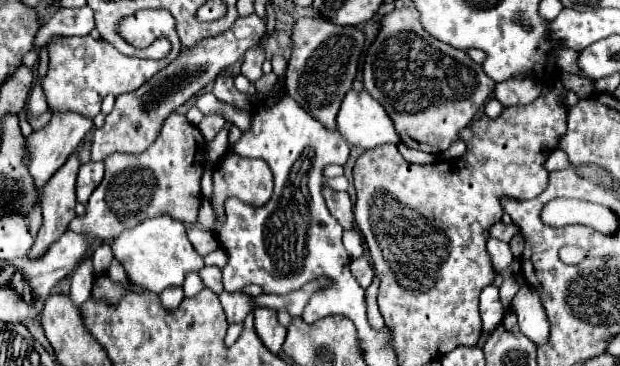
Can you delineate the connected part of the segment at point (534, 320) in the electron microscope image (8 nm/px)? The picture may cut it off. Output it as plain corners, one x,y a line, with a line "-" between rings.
523,284
513,298
513,308
517,312
521,332
527,338
531,338
537,346
549,340
549,320
545,308
541,306
537,290
533,290
529,284

